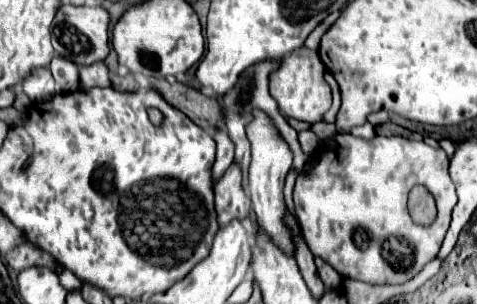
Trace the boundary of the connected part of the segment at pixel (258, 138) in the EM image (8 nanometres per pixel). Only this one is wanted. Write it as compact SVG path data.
M261 110L253 112L253 120L247 126L247 138L251 142L251 154L253 154L251 168L249 168L249 196L253 202L253 210L257 214L261 228L273 238L273 242L287 254L293 254L291 234L283 222L283 216L285 216L283 184L285 184L285 176L289 174L291 164L293 164L293 152L291 152L289 144L283 140L283 136L279 134L279 130L275 128L275 122Z

